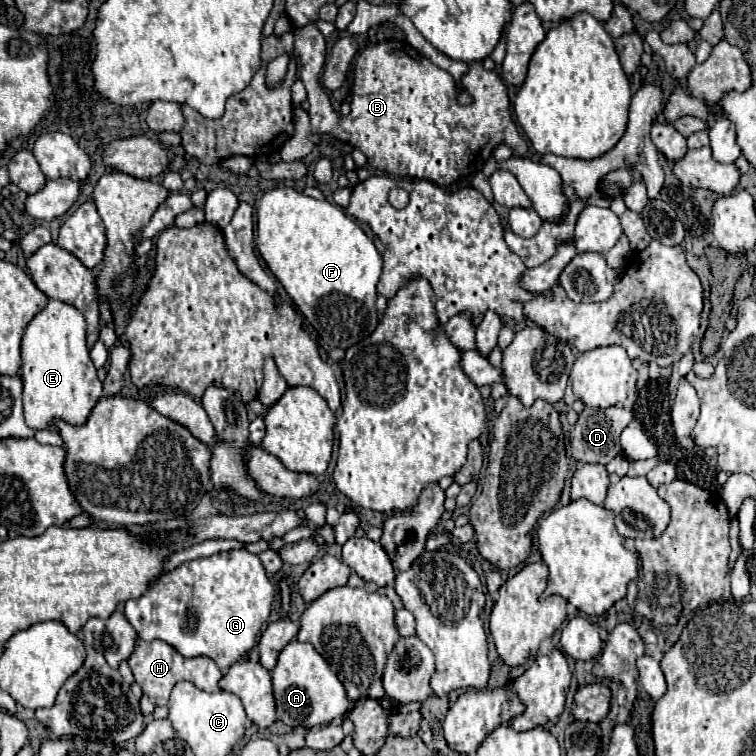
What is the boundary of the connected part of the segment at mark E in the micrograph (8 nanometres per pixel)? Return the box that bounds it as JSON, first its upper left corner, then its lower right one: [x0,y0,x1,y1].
[22,300,104,430]

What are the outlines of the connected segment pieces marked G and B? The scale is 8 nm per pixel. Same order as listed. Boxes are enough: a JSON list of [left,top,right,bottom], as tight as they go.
[[124,548,274,670],[292,24,528,186]]

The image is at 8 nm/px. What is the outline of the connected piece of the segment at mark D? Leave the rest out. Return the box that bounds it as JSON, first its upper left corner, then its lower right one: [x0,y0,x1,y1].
[570,406,634,464]

